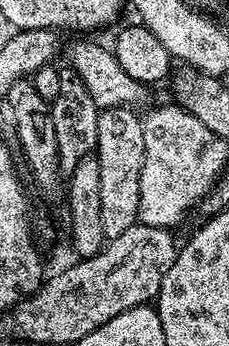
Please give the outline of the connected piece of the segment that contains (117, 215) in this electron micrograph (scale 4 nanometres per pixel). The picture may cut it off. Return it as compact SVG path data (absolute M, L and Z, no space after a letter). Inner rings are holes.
M126 108L103 109L98 118L98 142L94 153L102 174L102 234L105 241L118 238L140 219L138 198L144 161L144 122L141 113Z

